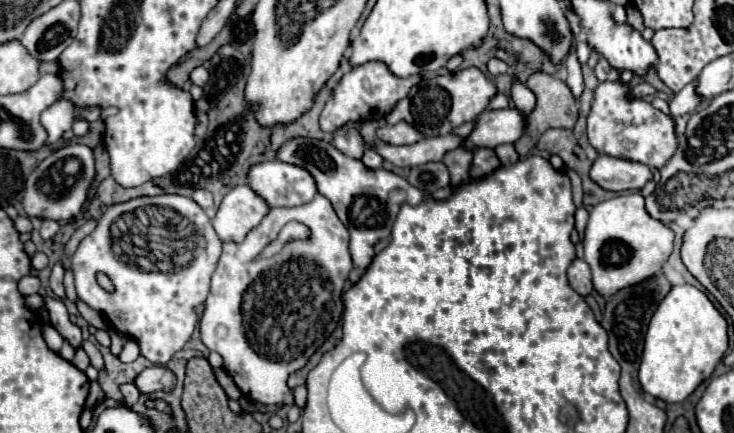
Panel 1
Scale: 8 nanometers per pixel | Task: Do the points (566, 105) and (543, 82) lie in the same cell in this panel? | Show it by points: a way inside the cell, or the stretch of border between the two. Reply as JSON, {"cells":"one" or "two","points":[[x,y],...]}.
{"cells":"one","points":[[558,90]]}

